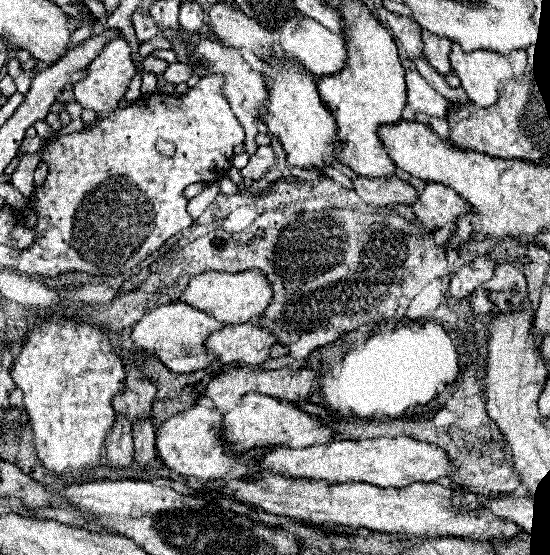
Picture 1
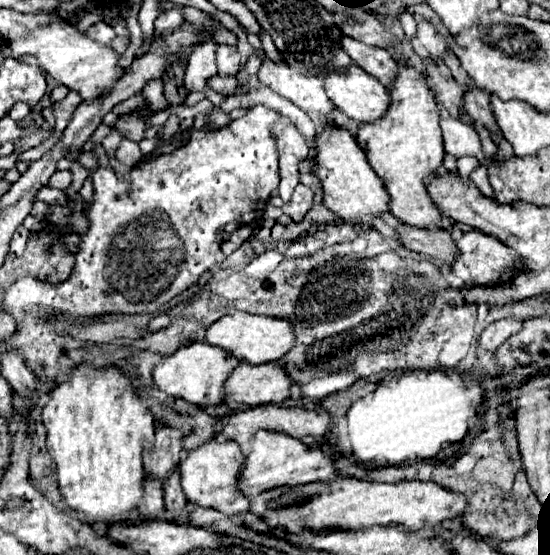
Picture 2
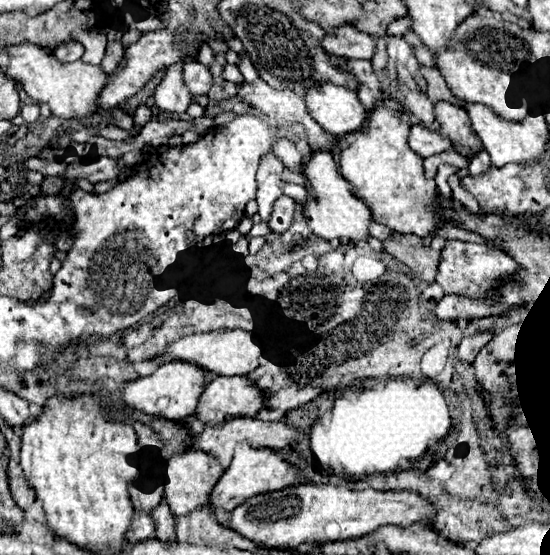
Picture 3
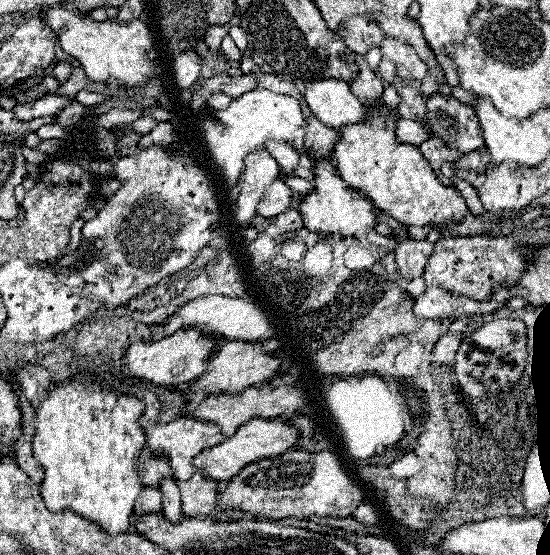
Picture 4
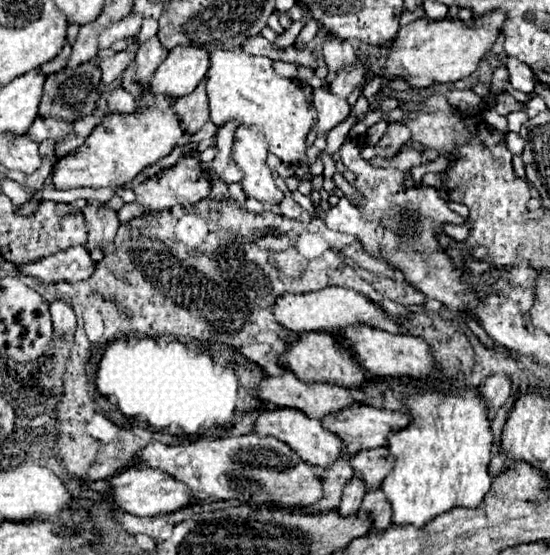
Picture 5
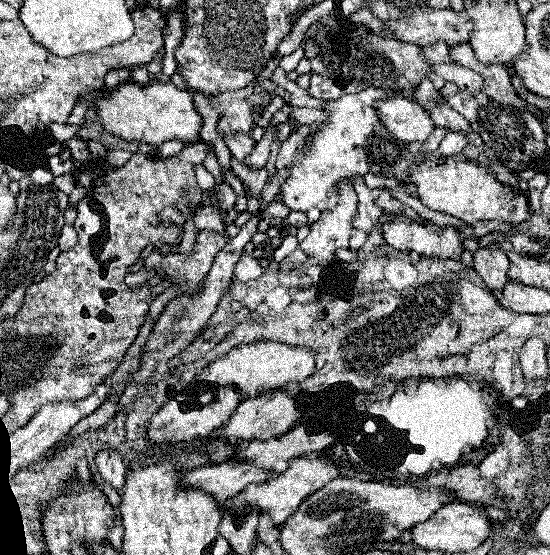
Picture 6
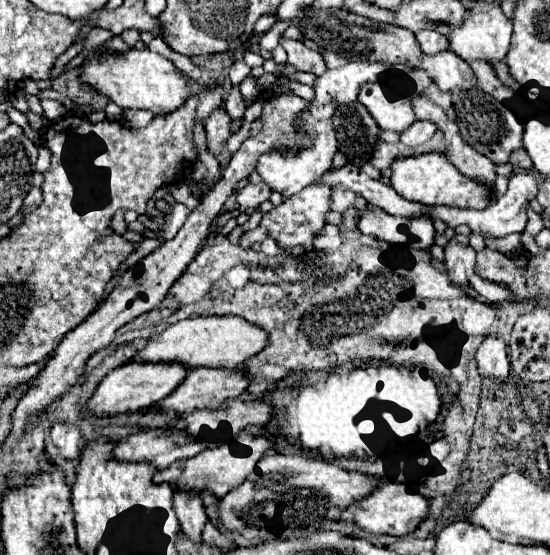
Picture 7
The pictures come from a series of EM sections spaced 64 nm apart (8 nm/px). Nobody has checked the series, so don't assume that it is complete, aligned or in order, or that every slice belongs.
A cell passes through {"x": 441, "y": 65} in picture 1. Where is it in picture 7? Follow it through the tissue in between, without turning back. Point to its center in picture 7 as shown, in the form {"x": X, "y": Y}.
{"x": 495, "y": 132}

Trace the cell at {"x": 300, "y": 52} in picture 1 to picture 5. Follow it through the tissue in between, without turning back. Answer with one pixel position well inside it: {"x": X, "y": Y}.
{"x": 183, "y": 69}

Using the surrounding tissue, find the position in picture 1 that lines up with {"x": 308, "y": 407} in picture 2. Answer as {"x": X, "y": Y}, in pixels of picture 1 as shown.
{"x": 278, "y": 368}

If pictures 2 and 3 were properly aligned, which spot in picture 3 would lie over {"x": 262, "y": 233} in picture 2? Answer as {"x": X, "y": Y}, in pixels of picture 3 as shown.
{"x": 240, "y": 243}

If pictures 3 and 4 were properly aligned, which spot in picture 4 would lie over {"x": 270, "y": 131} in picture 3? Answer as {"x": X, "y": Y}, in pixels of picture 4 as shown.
{"x": 259, "y": 117}

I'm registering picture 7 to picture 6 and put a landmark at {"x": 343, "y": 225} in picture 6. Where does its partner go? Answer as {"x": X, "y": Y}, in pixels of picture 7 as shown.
{"x": 312, "y": 201}

